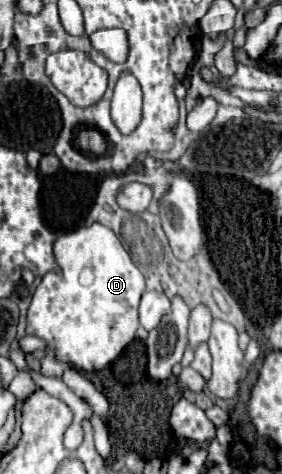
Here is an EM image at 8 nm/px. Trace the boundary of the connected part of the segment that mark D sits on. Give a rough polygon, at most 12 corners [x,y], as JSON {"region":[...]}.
{"region":[[102,224],[54,242],[28,334],[76,370],[134,340],[144,276]]}

